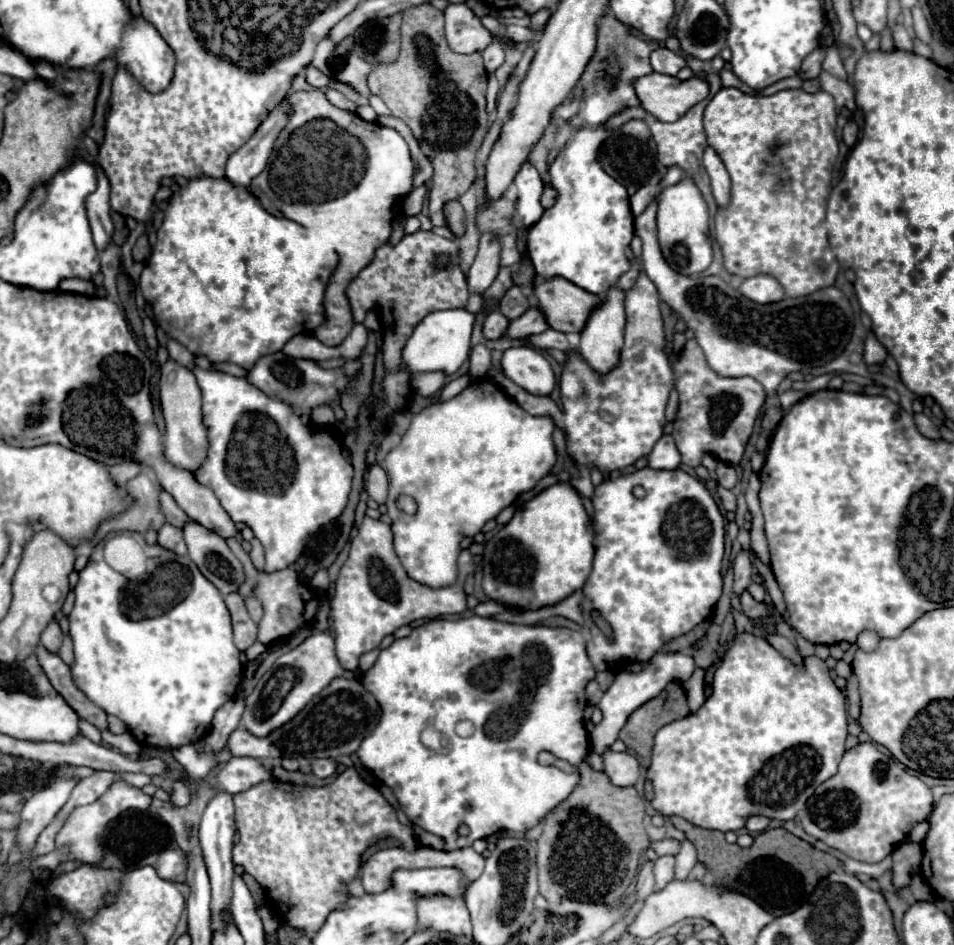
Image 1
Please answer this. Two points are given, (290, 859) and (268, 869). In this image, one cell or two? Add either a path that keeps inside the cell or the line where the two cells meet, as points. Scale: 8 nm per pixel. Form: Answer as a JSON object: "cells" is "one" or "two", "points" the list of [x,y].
{"cells":"one","points":[[276,864]]}

